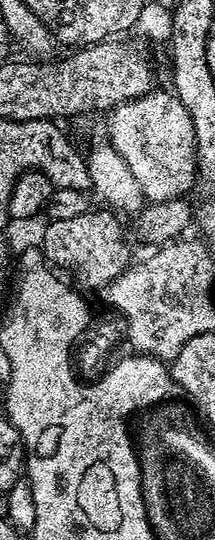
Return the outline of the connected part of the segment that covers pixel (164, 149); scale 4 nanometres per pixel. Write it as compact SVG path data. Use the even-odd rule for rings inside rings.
M154 89L149 95L126 101L112 108L107 138L112 147L134 173L145 200L161 203L187 196L196 178L196 138L194 121L186 113L186 105L171 90Z

